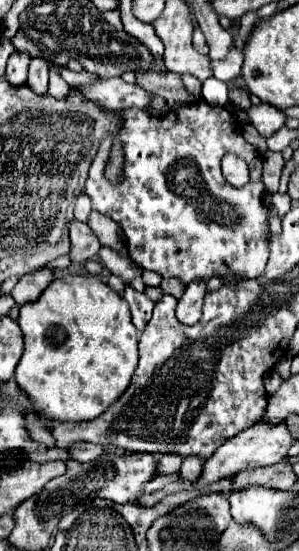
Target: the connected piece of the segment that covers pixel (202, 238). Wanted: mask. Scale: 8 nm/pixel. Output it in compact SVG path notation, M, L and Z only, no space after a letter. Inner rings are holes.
M201 100L161 116L147 116L143 110L129 108L123 112L123 118L125 128L121 132L121 144L125 150L125 182L121 186L111 186L103 178L103 168L111 150L111 138L105 138L89 168L85 192L93 202L93 210L113 218L123 228L131 260L145 270L159 272L163 278L181 278L185 284L195 278L209 280L211 276L223 276L227 282L263 276L269 256L267 208L261 202L265 190L261 182L263 158L255 146L243 138L243 130L239 122L233 120L233 114ZM225 154L235 154L249 164L249 182L243 188L235 188L223 178L221 158Z

